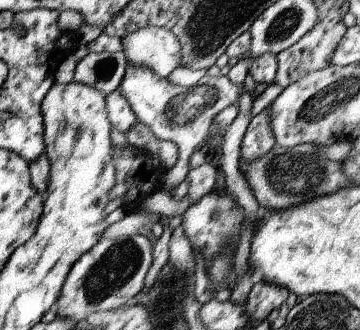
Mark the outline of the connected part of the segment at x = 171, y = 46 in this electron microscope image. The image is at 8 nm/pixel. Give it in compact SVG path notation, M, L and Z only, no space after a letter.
M162 27L137 29L121 40L129 67L148 67L159 77L168 77L184 58L177 36Z

